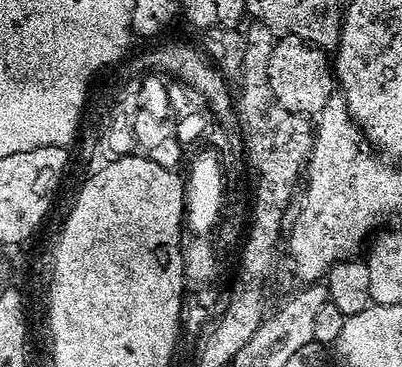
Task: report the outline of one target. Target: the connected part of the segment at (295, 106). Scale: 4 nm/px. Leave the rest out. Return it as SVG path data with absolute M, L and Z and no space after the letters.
M294 35L280 36L274 42L271 61L267 64L267 81L271 81L271 93L275 93L275 101L279 101L283 109L306 117L316 117L323 109L323 105L327 105L329 98L335 94L335 71L331 66L330 56L328 59L325 55L328 54L322 48L304 43Z

